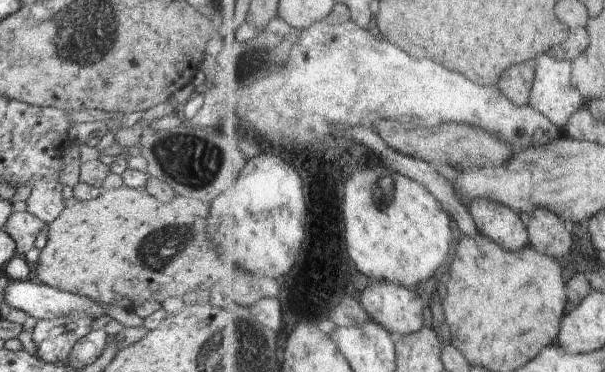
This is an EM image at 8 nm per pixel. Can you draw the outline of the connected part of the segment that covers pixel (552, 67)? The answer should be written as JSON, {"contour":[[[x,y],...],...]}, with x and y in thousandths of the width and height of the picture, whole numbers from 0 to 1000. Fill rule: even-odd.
{"contour":[[[896,151],[879,250],[878,282],[934,349],[949,306],[974,274],[967,253],[949,231],[949,191],[949,164],[924,164]]]}

